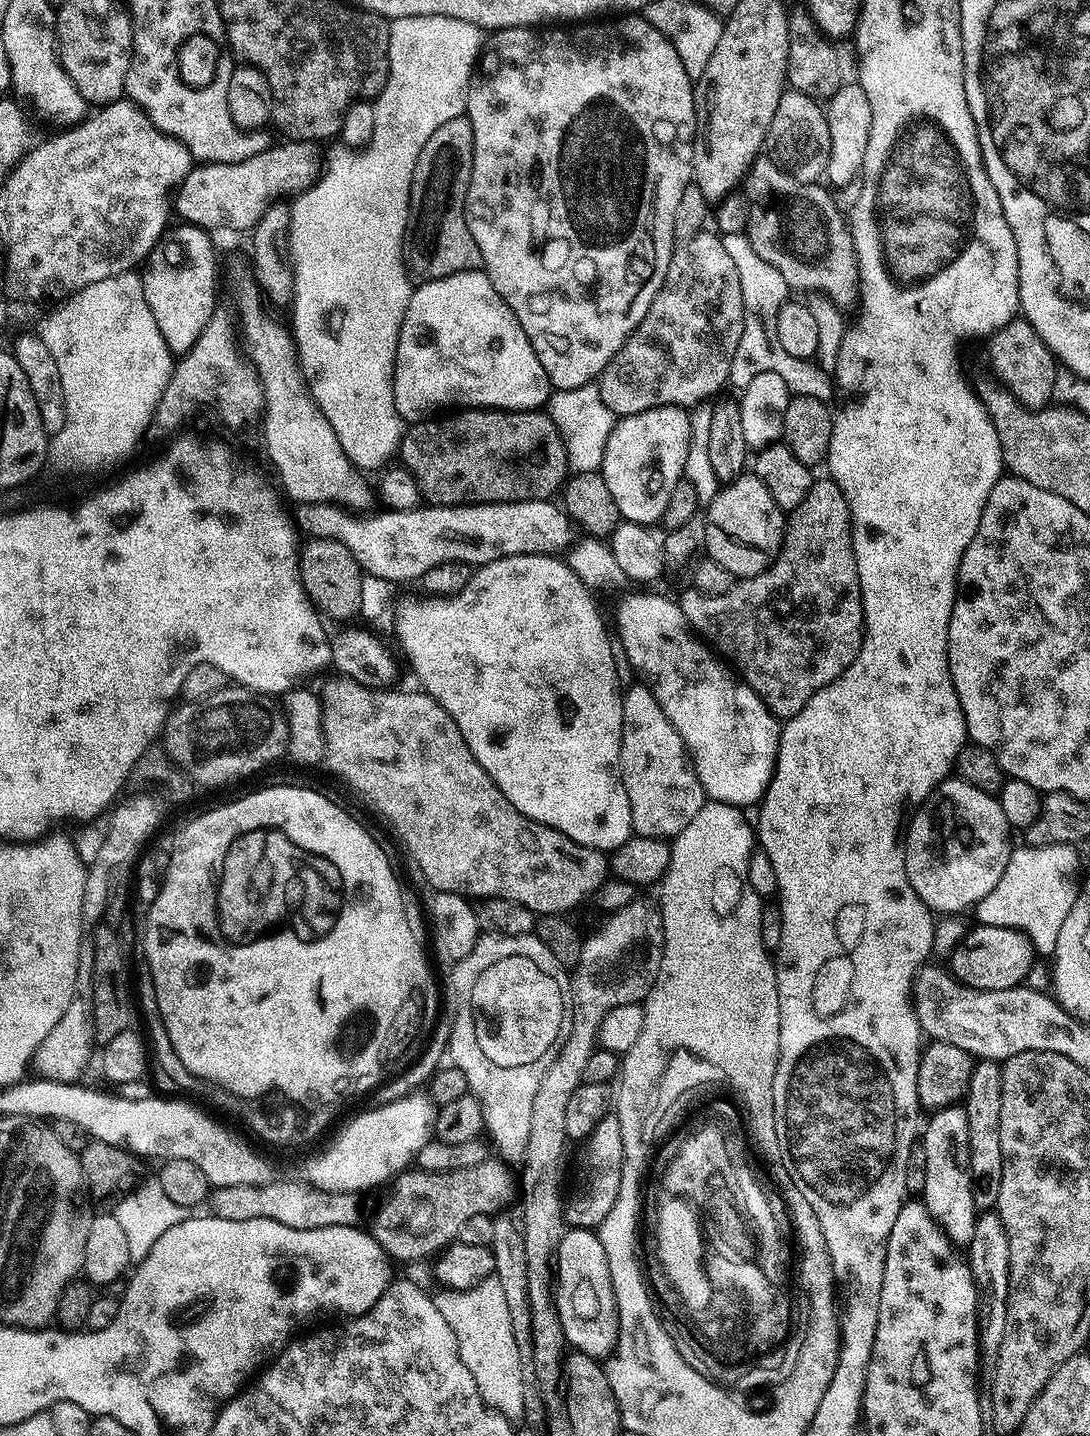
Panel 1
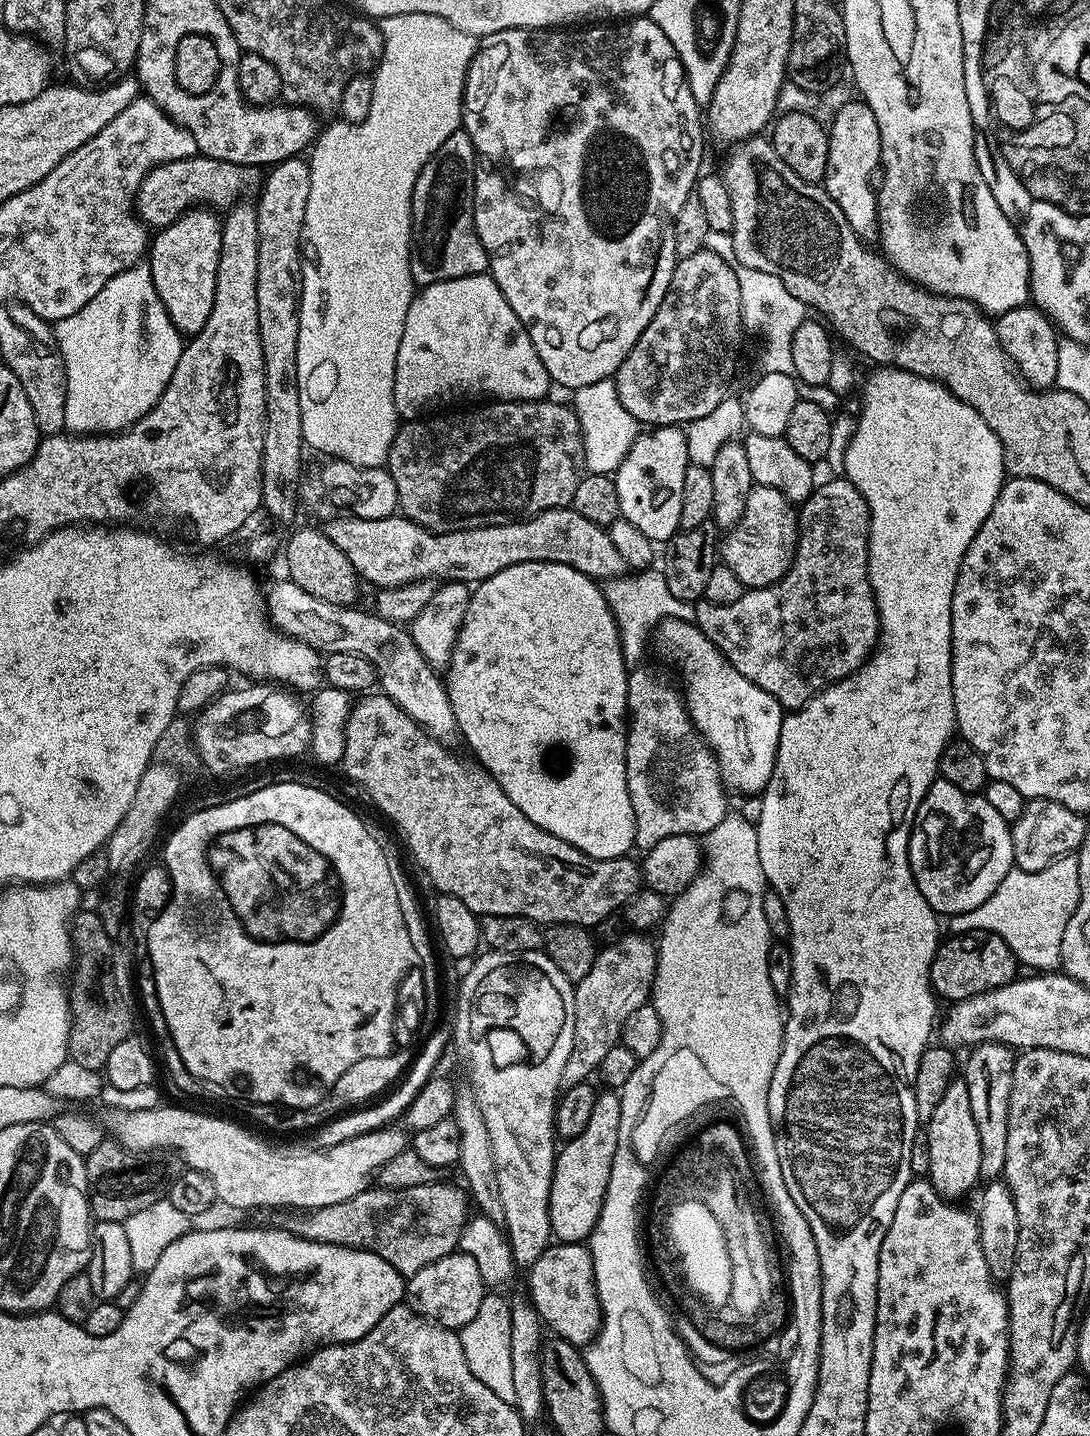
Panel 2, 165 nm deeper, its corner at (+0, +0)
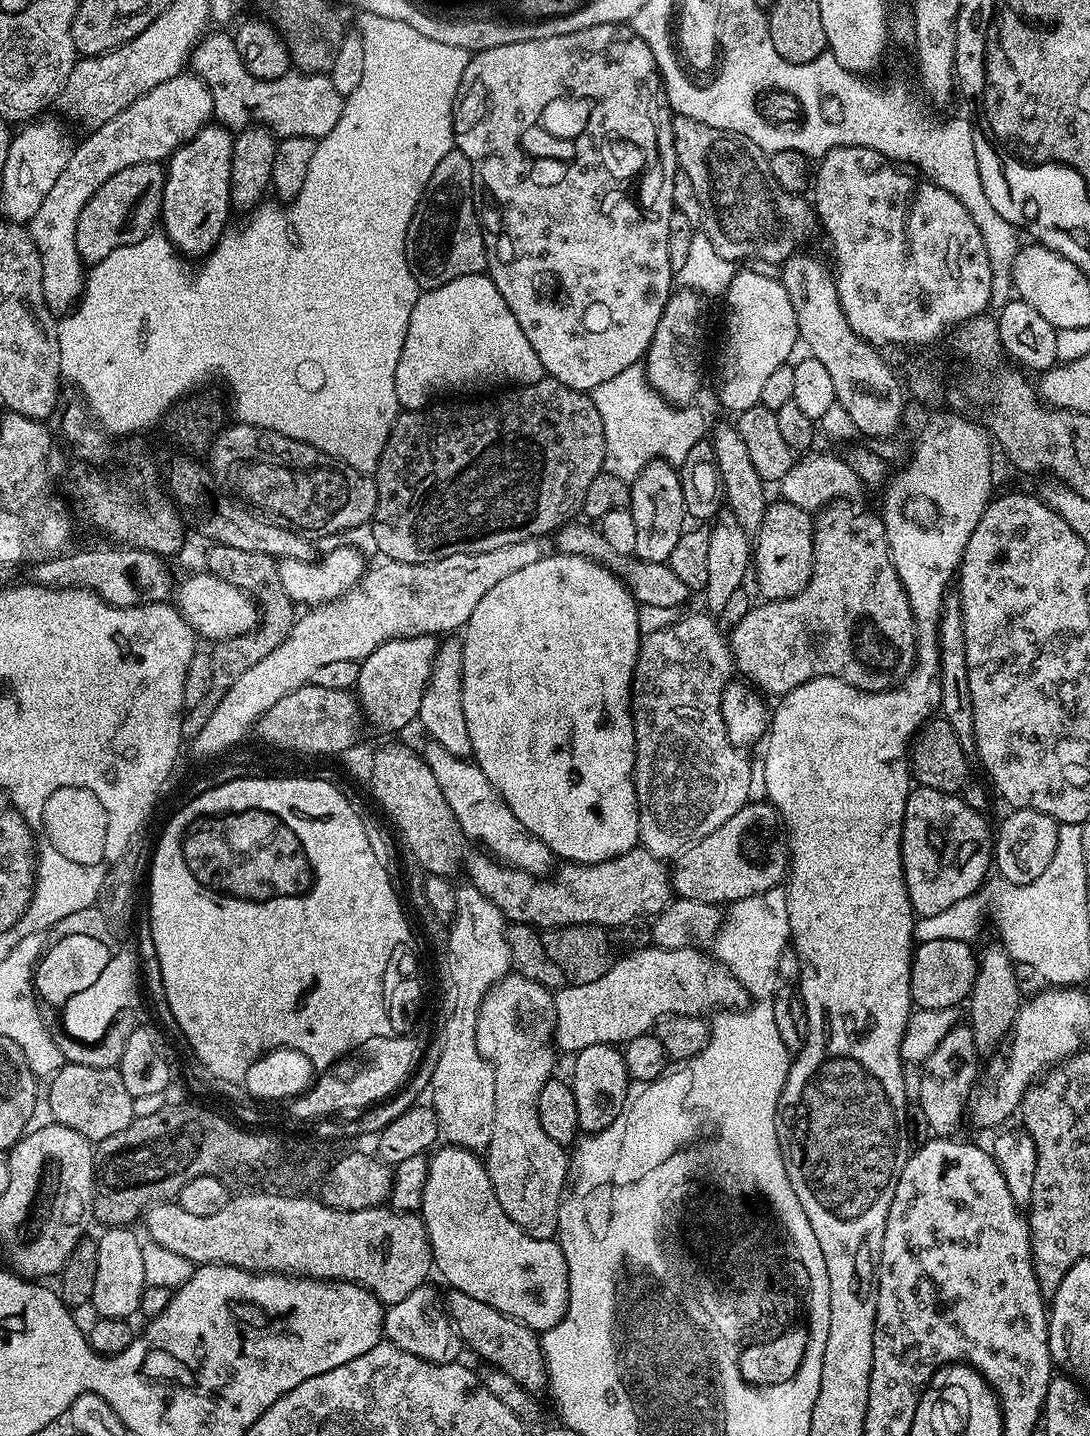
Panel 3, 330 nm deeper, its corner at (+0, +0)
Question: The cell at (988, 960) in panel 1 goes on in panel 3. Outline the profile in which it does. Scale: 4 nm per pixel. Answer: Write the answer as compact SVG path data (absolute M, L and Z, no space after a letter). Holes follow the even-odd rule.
M938 938L934 942L922 940L915 945L910 970L910 994L917 1009L956 1008L971 997L978 963L977 949L972 949L972 946L969 941L954 938Z

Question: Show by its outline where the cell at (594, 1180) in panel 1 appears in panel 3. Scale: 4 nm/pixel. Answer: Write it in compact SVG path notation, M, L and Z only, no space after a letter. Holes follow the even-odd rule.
M614 1044L586 1046L575 1053L570 1083L574 1090L574 1103L578 1105L581 1133L606 1130L622 1111L630 1085L623 1051Z

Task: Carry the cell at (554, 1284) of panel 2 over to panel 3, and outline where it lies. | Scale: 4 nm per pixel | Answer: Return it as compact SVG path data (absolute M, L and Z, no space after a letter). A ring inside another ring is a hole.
M443 1147L431 1153L424 1197L418 1209L428 1231L435 1271L444 1275L449 1289L486 1302L486 1306L512 1316L537 1334L549 1332L568 1312L568 1267L559 1243L555 1239L535 1240L509 1218L494 1194L485 1161L477 1153Z

